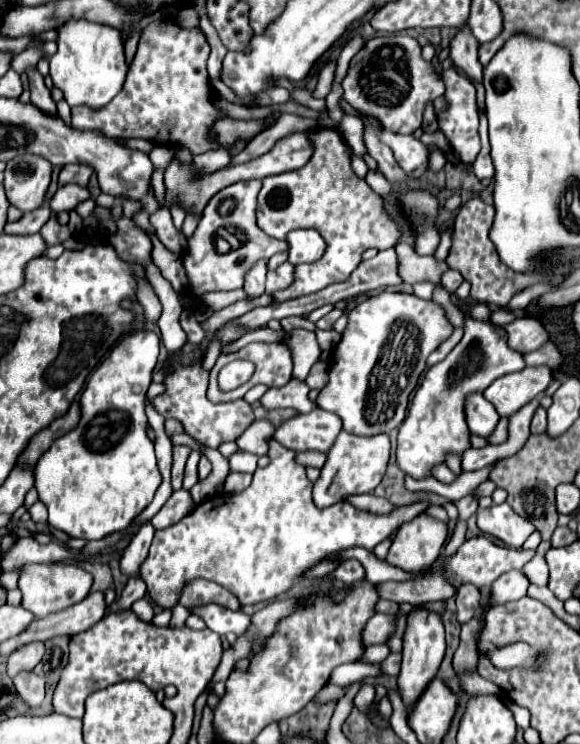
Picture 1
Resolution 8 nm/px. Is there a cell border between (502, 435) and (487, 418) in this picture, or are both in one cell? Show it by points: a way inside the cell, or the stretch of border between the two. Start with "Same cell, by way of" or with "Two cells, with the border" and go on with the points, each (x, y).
Two cells, with the border (488, 438), (495, 432), (500, 417)

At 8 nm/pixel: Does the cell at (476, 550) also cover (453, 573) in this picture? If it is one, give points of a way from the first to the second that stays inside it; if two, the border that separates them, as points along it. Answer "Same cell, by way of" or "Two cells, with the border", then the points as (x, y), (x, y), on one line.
Same cell, by way of (462, 568)

